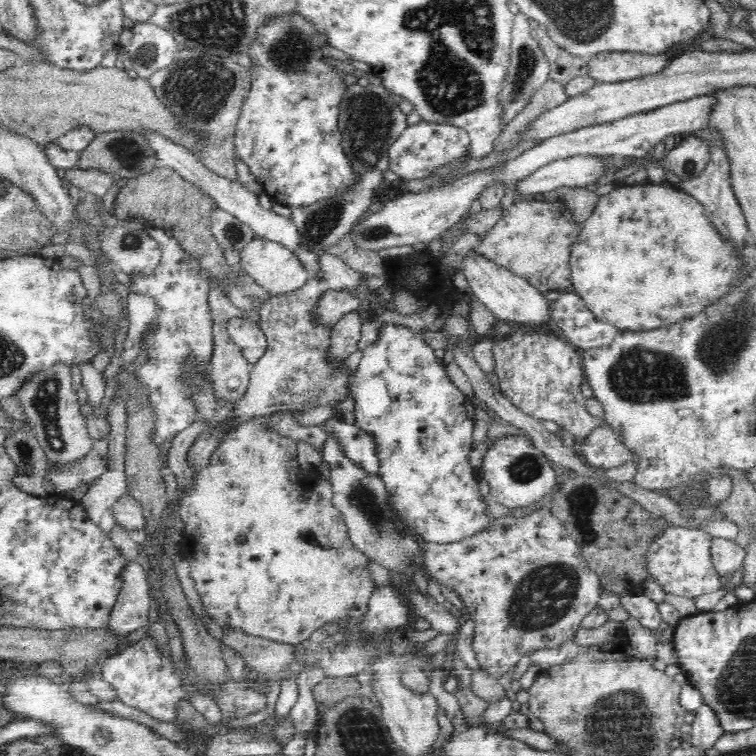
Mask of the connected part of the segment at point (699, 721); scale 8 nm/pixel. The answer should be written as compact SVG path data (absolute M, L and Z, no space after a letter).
M702 703L702 706L694 712L695 720L692 722L691 740L693 748L706 752L713 747L713 744L725 733L721 726L720 718L709 704Z

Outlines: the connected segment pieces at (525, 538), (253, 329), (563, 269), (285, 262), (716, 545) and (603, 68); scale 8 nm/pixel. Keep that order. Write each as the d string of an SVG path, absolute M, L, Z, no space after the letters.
M549 504L522 517L501 516L492 526L472 538L450 544L421 543L420 565L427 574L454 588L465 605L468 617L474 621L473 653L479 668L492 678L502 678L514 671L520 658L542 648L558 648L562 642L574 640L581 622L598 607L602 596L601 580L590 570L578 543L565 531L551 513Z
M253 316L232 318L228 322L228 333L241 348L244 358L253 366L267 349L267 338L260 324Z
M536 199L515 200L508 209L503 210L502 218L498 219L494 228L480 236L480 242L474 248L474 254L509 270L516 276L525 278L532 286L545 294L552 291L564 292L564 289L571 285L570 249L577 242L584 224L585 221L574 219L574 213L570 212L566 203L544 202Z
M256 238L240 250L238 265L259 288L263 288L267 292L269 297L292 294L296 290L304 288L310 278L309 272L302 266L297 256L294 256L282 245L266 239Z
M713 538L711 542L711 559L716 573L724 580L735 570L741 569L746 551L736 540Z
M602 53L588 59L589 75L598 83L624 82L656 74L668 66L664 54Z

